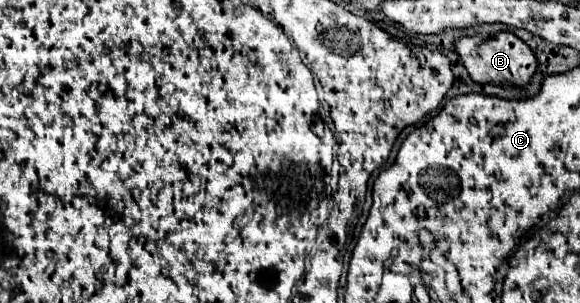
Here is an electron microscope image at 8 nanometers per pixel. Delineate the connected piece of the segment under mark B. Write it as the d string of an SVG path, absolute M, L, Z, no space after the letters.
M502 31L494 39L486 39L480 45L482 45L482 49L478 49L476 39L472 39L472 37L462 37L456 43L456 51L462 57L464 67L468 69L474 83L480 83L480 85L486 85L486 83L498 85L500 83L506 87L528 87L530 85L530 79L534 77L534 73L538 69L538 59L522 39L518 39L516 35L512 35L508 31Z

